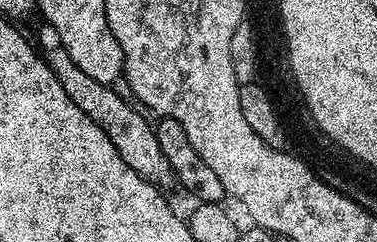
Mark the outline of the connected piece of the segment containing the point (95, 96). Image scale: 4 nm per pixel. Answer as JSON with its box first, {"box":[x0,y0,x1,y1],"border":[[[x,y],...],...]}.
{"box":[36,22,176,189],"border":[[[43,22],[41,26],[38,39],[36,38],[37,50],[52,69],[52,73],[56,73],[60,85],[64,85],[64,93],[68,93],[74,104],[79,109],[84,109],[84,113],[88,113],[88,117],[92,117],[92,121],[96,121],[96,125],[100,125],[100,129],[108,133],[108,141],[116,145],[116,153],[124,157],[124,165],[128,165],[128,169],[136,169],[140,177],[144,177],[159,189],[167,189],[166,187],[170,186],[173,188],[176,180],[172,173],[172,165],[168,165],[164,152],[160,150],[160,144],[156,142],[154,123],[146,120],[147,116],[125,94],[117,95],[111,84],[96,81],[93,77],[88,77],[88,73],[81,71],[76,61],[68,57],[68,49],[64,49],[60,33],[56,33],[56,29],[52,29],[50,23]]]}

